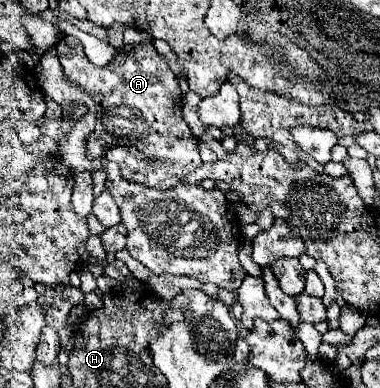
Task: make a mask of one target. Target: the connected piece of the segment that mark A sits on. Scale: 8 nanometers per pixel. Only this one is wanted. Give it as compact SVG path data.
M69 35L57 43L57 53L65 77L83 87L97 105L97 127L87 141L87 157L103 157L103 153L115 145L129 145L153 161L169 159L191 171L203 165L197 139L181 113L179 81L169 69L167 59L161 57L151 43L135 45L135 51L127 53L127 61L119 69L93 65L85 57L83 47Z

